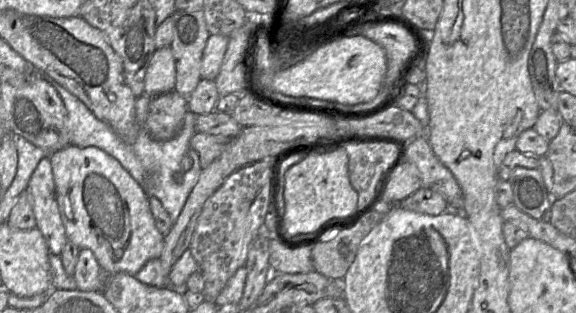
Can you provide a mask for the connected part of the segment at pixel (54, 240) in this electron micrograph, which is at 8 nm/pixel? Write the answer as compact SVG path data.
M44 157L34 170L27 185L36 228L43 234L50 252L61 255L67 242L55 193L55 183L49 157Z

